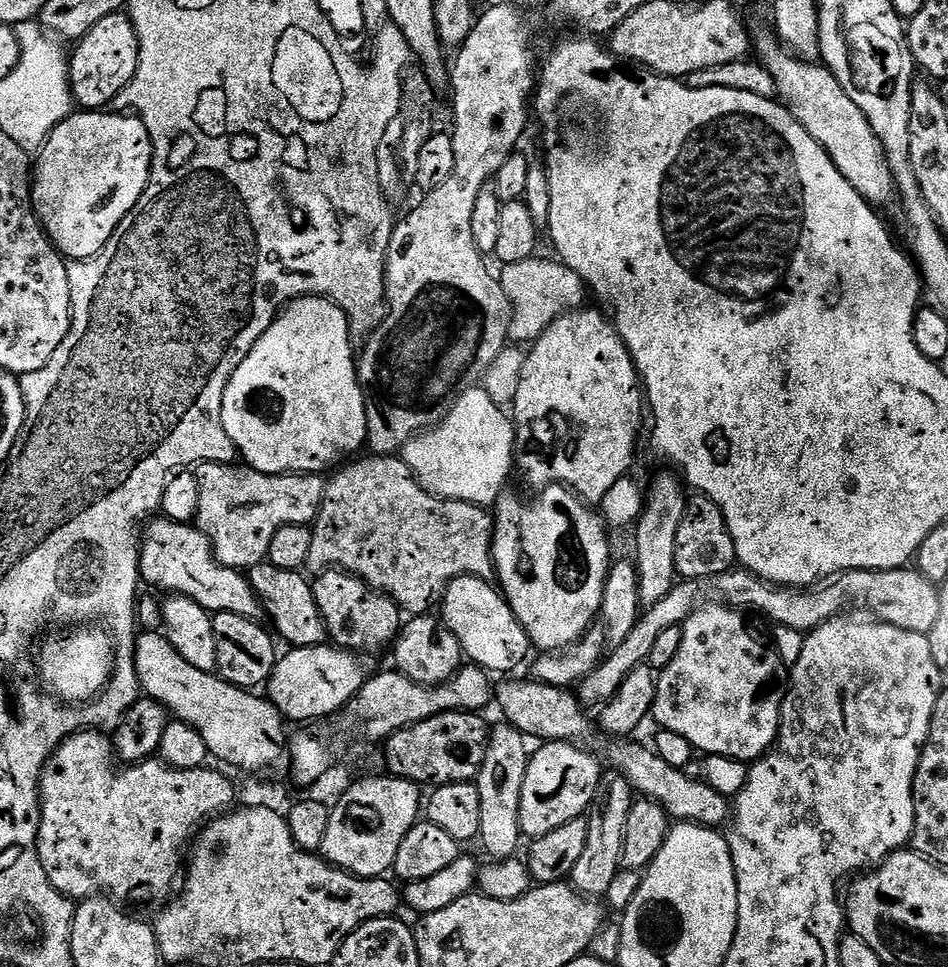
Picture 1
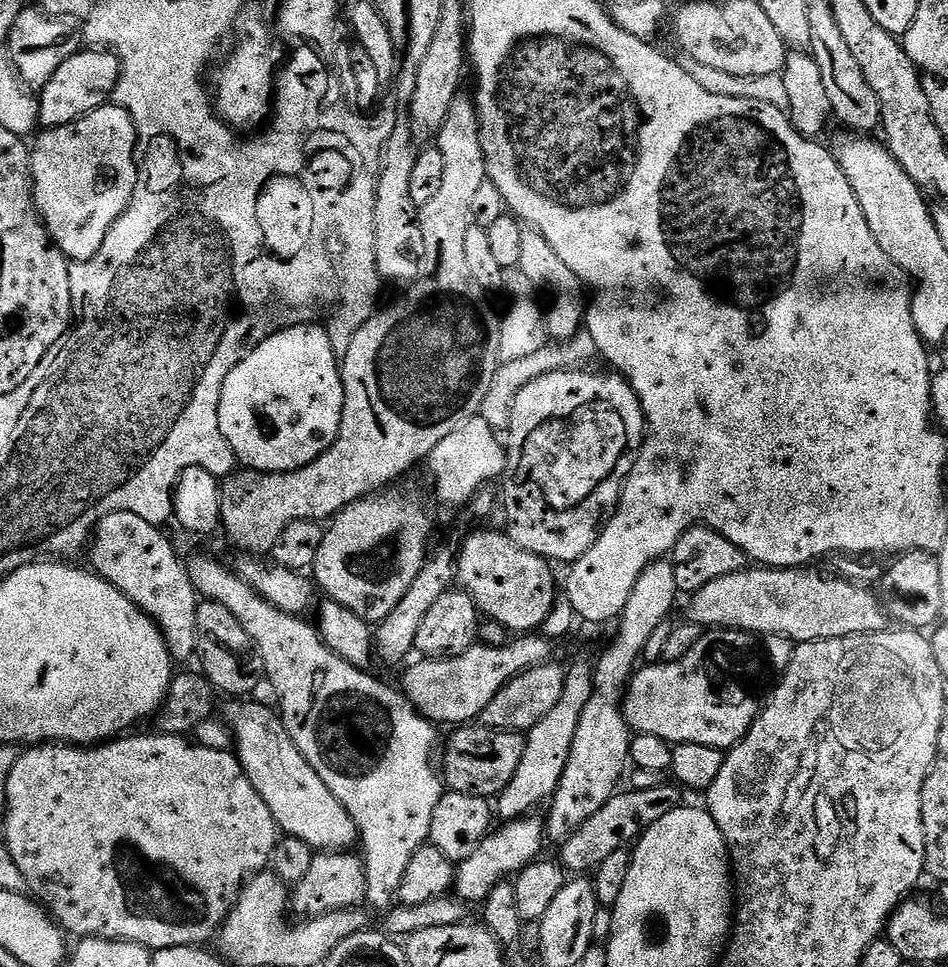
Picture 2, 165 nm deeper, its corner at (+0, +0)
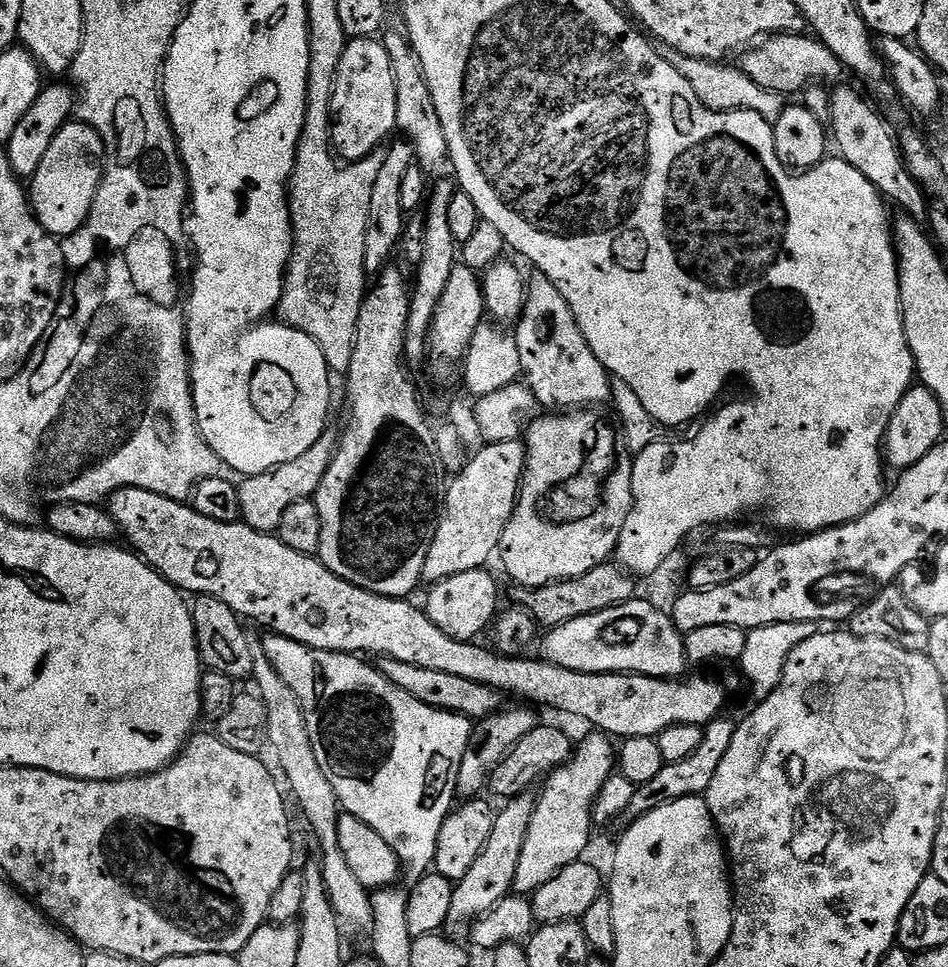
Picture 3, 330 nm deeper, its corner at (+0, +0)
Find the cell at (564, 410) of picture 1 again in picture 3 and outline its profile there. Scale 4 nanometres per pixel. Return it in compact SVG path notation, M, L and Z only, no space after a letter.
M593 406L563 414L540 414L526 429L520 497L498 549L498 560L504 563L509 578L521 584L521 589L544 588L560 580L573 580L605 563L615 553L622 526L626 526L626 518L632 512L634 456L623 442L617 421L604 411L603 407Z

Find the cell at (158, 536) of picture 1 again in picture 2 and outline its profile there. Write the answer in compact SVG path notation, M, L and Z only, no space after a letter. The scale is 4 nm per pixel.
M200 552L197 556L187 557L188 573L190 574L190 582L196 587L197 597L204 600L213 600L222 606L226 606L226 610L230 610L230 614L234 614L234 618L238 618L238 622L242 626L242 630L246 630L246 634L250 634L256 651L260 653L262 662L264 663L264 675L267 683L272 683L272 688L276 691L276 696L280 699L278 703L278 711L284 718L284 724L288 728L290 738L294 742L294 746L298 746L298 750L306 758L306 762L310 762L310 766L314 766L314 770L318 774L318 778L322 778L322 782L326 782L326 786L330 786L330 790L334 794L334 798L338 798L338 802L342 802L344 809L350 814L350 818L356 824L359 841L363 844L368 853L363 853L362 859L364 869L366 870L366 897L367 903L373 904L376 908L384 908L388 910L397 903L398 893L402 886L402 878L406 874L406 866L410 866L410 858L414 858L414 854L419 848L425 847L430 840L430 822L434 818L434 806L438 806L438 802L444 797L446 785L442 779L441 773L432 769L432 751L436 748L436 732L437 725L431 720L427 720L425 716L415 708L403 691L391 688L388 684L383 684L380 680L375 680L371 675L371 671L363 668L356 668L349 660L343 660L338 654L334 654L334 650L330 650L320 639L320 633L315 627L312 628L300 616L291 616L289 612L283 612L274 607L270 602L266 602L253 588L231 567L228 568L220 560L215 560L212 556Z

